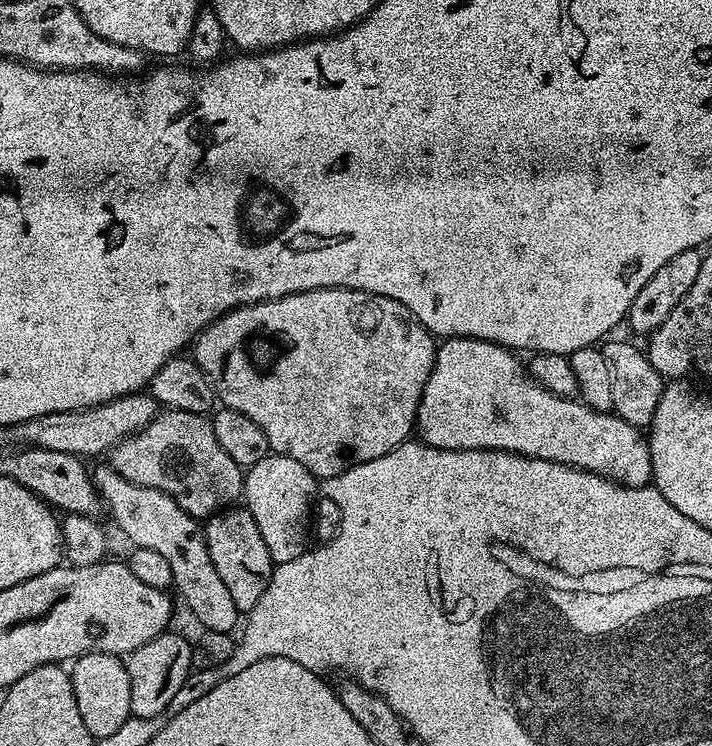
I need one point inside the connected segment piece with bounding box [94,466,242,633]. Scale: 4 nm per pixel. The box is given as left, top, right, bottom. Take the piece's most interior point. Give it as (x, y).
(154, 520)

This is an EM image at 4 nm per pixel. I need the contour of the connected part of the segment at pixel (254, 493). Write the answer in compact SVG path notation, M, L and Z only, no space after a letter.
M270 454L247 469L242 500L258 524L258 531L270 552L273 565L290 562L309 547L310 517L317 499L317 477L312 476L302 462L294 462L294 458Z

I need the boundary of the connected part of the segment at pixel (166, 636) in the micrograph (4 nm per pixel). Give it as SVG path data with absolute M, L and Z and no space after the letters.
M165 630L160 636L146 642L146 646L138 646L138 650L128 653L126 663L130 674L132 715L154 720L171 709L174 694L178 694L182 682L186 682L189 672L193 671L192 650L193 645L187 644L171 630Z

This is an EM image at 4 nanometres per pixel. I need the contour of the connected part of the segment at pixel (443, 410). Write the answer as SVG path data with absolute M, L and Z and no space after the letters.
M469 336L445 339L437 347L436 361L418 402L414 432L420 443L446 450L485 448L499 452L516 452L519 456L571 464L587 472L607 476L609 480L615 480L625 488L643 488L651 481L652 459L648 438L642 434L641 429L632 428L630 422L618 415L592 412L588 420L588 448L576 448L577 401L545 390L537 380L532 379L522 360L520 364L519 358L521 359L513 349L504 348L494 342L475 340Z

